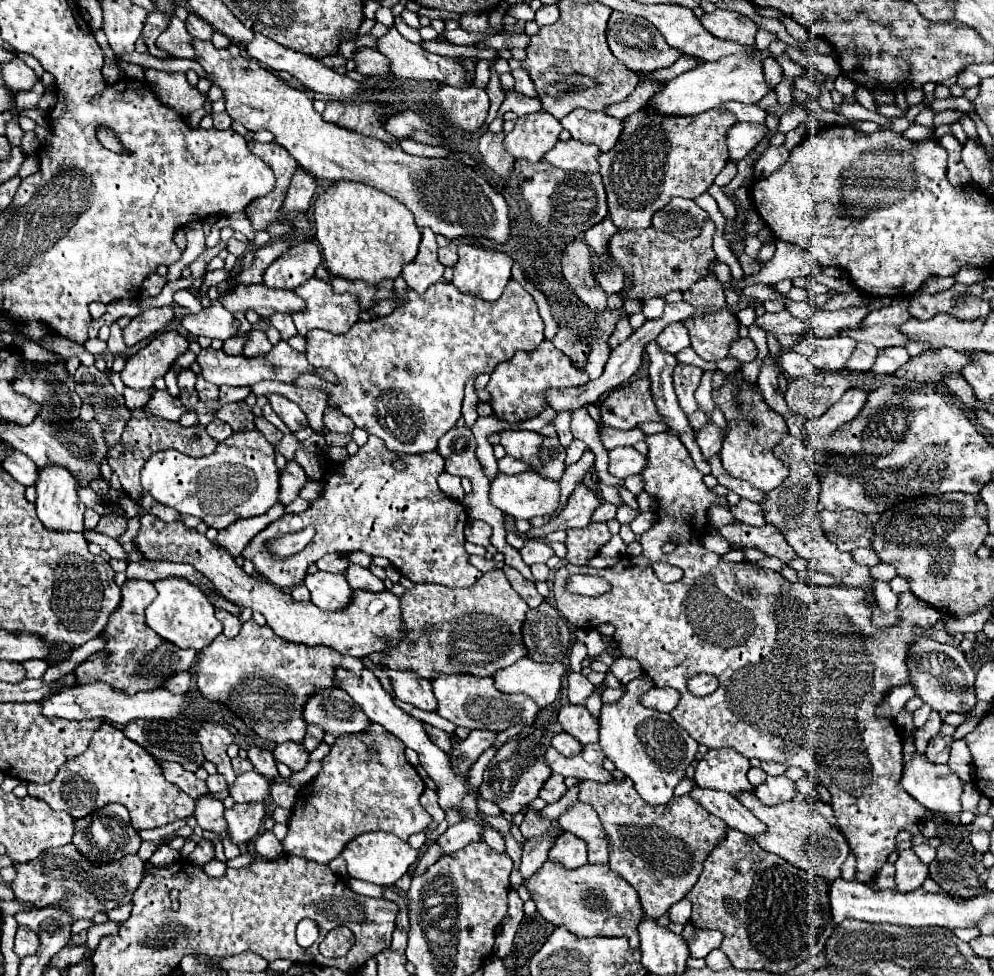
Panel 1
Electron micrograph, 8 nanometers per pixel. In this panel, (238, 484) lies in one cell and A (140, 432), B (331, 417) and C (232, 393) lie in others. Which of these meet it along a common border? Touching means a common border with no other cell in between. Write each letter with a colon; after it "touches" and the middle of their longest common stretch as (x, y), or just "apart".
A: touches (179, 452)
B: apart
C: apart

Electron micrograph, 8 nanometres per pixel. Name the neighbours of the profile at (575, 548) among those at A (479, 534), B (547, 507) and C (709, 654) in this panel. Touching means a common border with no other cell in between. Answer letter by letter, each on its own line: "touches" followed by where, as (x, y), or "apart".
A: apart
B: apart
C: touches (575, 564)

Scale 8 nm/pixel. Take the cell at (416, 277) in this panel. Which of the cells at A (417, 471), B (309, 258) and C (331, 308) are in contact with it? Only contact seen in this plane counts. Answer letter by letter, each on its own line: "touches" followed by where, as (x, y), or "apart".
A: apart
B: apart
C: apart

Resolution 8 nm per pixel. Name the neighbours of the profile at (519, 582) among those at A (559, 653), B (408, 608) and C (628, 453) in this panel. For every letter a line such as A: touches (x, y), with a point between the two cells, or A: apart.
A: touches (537, 605)
B: touches (514, 590)
C: apart

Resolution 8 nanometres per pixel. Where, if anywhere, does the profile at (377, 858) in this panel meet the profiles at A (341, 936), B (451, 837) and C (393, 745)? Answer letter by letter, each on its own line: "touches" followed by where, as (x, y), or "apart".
A: apart
B: apart
C: touches (373, 831)

